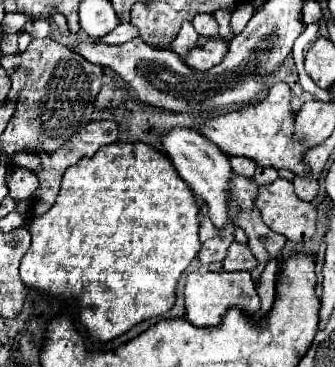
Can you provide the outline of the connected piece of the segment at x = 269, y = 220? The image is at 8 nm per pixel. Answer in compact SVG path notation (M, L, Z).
M278 178L274 184L266 184L266 186L258 184L258 194L256 194L254 204L262 212L264 224L268 228L272 228L274 232L288 236L288 240L308 242L316 232L316 204L314 202L302 202L294 194L294 186L290 180Z

